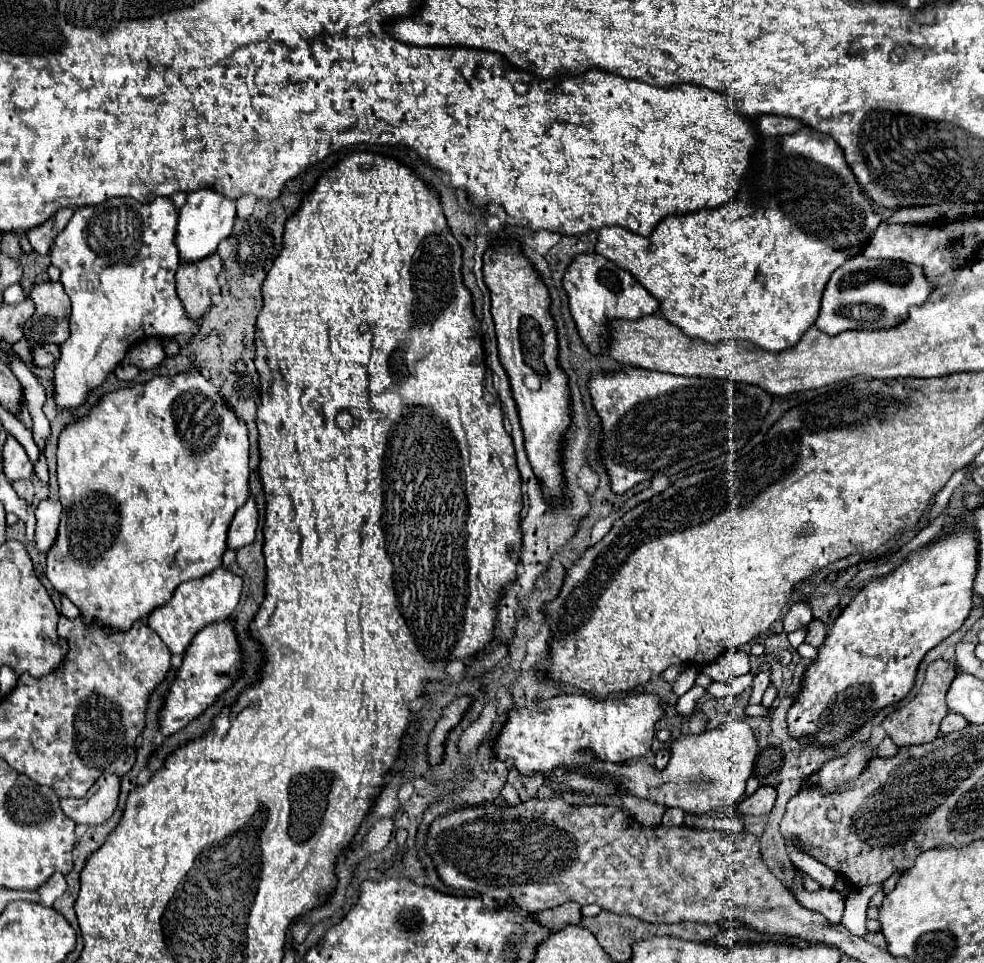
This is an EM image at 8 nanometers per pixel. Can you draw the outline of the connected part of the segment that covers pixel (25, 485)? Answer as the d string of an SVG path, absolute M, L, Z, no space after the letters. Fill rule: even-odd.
M31 479L13 481L11 485L13 485L15 493L17 493L21 499L25 499L25 501L29 501L29 503L31 503L31 499L33 499L33 483L31 483Z

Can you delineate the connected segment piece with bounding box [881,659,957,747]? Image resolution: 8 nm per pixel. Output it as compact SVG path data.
M937 659L937 661L929 663L927 675L925 675L925 681L923 681L919 693L905 707L901 707L901 709L893 711L891 715L887 715L881 723L881 727L895 741L895 745L899 745L899 747L903 747L903 745L921 745L921 743L929 743L937 737L939 721L943 719L943 715L947 715L945 693L947 693L951 681L955 679L955 675L957 675L957 671L955 671L953 663L949 663L945 659Z

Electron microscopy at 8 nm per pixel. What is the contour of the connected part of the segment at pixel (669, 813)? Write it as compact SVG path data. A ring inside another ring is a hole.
M668 808L663 815L663 825L681 826L683 825L685 813L679 808Z

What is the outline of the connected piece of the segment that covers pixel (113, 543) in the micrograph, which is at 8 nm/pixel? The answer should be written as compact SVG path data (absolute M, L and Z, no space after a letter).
M195 365L173 377L157 375L143 385L137 383L133 387L117 389L103 395L89 409L85 417L69 423L59 435L57 479L59 479L59 501L63 505L63 517L59 523L57 543L53 545L51 553L47 553L47 579L53 583L53 587L59 593L65 593L81 609L81 615L85 617L87 623L97 619L99 623L111 625L113 629L127 631L135 621L149 615L153 609L165 605L173 597L177 585L191 579L201 579L221 567L221 557L227 549L227 529L237 509L241 509L243 501L249 499L247 461L249 461L249 441L243 419L237 417L235 411L227 405L221 387L207 381Z

